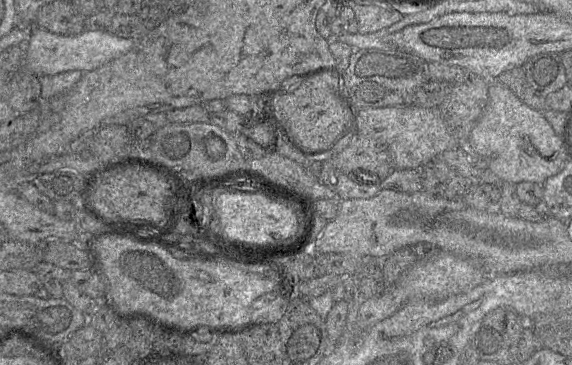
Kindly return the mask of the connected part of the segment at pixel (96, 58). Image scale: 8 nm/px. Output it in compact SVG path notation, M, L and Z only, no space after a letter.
M36 24L29 31L29 47L25 53L25 66L37 76L55 75L78 70L89 72L129 52L137 40L121 38L106 30L84 30L76 35L59 35Z

